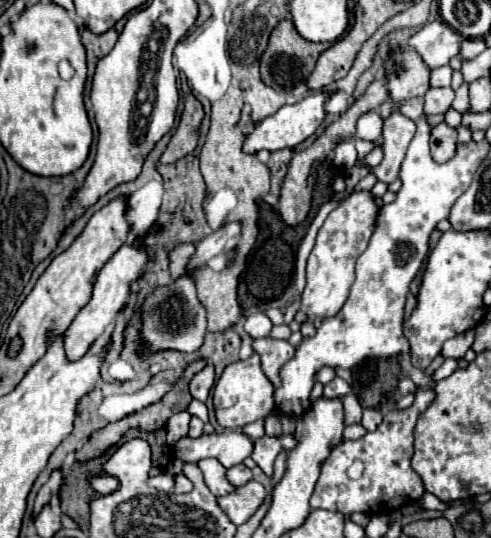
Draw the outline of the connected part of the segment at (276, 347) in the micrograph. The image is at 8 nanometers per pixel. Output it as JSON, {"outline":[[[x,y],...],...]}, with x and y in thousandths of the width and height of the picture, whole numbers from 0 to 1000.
{"outline":[[[554,626],[517,630],[517,652],[534,667],[534,686],[558,719],[570,719],[570,682],[599,664],[599,645],[587,634],[566,634]]]}

